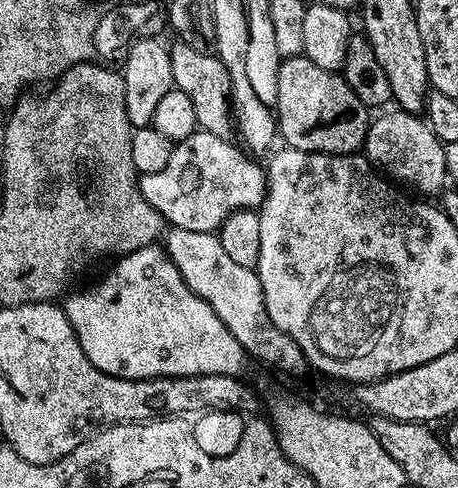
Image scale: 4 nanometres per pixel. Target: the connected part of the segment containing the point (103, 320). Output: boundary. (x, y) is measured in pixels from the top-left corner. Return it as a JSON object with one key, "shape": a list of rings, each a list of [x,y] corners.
{"shape":[[[162,246],[142,247],[133,253],[116,258],[114,263],[115,268],[100,283],[93,284],[88,291],[77,292],[78,290],[76,290],[74,293],[68,294],[65,299],[65,302],[67,302],[67,308],[65,308],[67,320],[73,325],[73,333],[81,345],[85,357],[89,357],[89,361],[93,361],[93,365],[97,365],[97,369],[101,369],[107,375],[123,379],[168,379],[169,377],[185,377],[186,375],[234,375],[239,377],[244,374],[242,372],[243,366],[249,363],[247,352],[244,351],[243,346],[239,344],[237,339],[225,329],[225,325],[217,317],[217,313],[213,313],[211,306],[201,297],[197,297],[185,285],[175,260],[167,255]]]}

